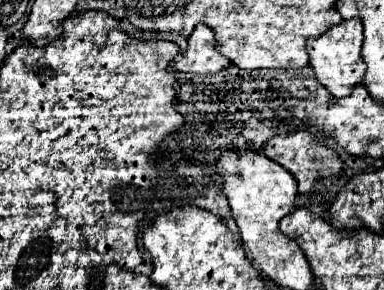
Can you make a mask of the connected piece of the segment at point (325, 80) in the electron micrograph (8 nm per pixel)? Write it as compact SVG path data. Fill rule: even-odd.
M357 16L351 18L351 20L343 20L341 24L331 26L319 38L309 38L309 44L307 44L309 64L313 66L317 80L335 98L349 96L351 88L361 84L361 80L365 76L365 62L361 58L361 44L363 44L363 24Z

